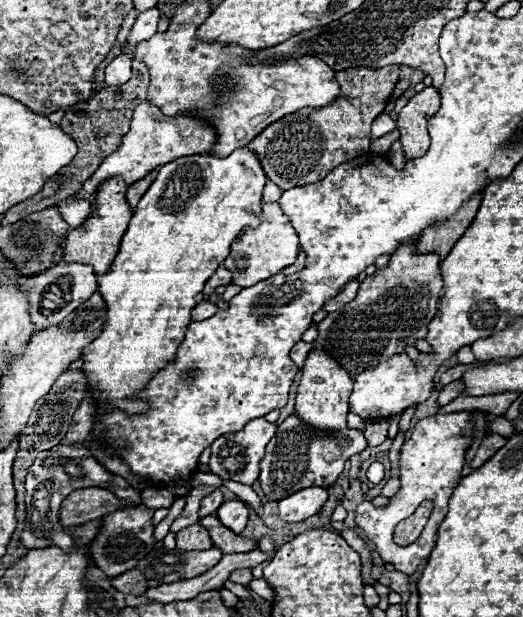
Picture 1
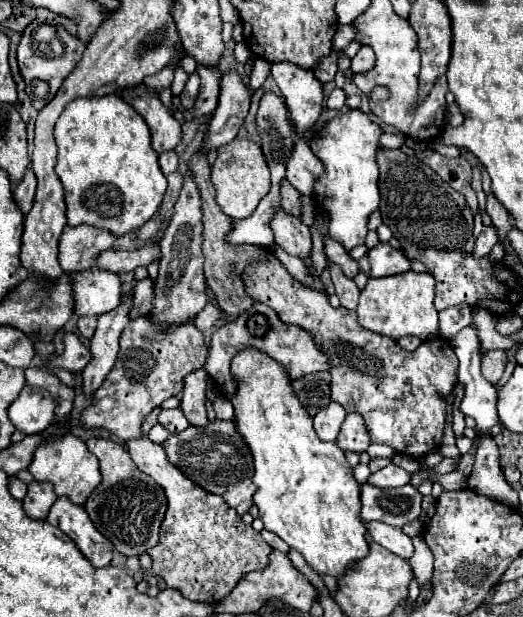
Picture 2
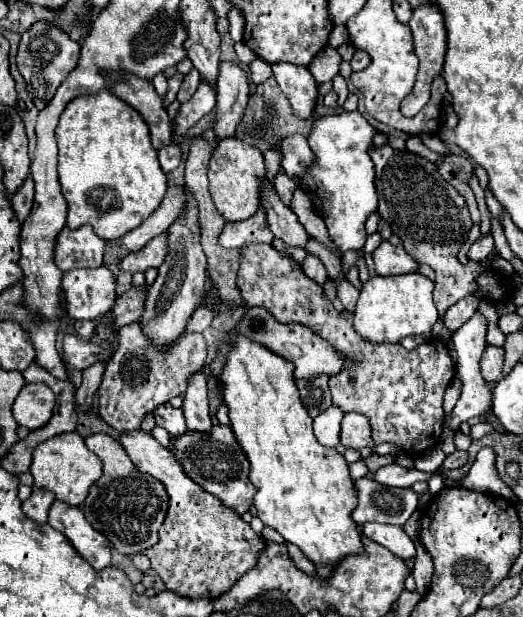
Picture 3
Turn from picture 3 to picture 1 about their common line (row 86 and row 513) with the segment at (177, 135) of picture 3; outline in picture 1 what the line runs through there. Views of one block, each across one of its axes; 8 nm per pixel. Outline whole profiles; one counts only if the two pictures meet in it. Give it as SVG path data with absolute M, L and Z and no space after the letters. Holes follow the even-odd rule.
M220 490L208 494L208 496L202 500L202 504L200 504L200 512L198 512L200 518L202 518L202 516L212 516L212 514L216 514L216 510L220 508L222 502L224 502L224 498L222 498L222 492L220 492Z

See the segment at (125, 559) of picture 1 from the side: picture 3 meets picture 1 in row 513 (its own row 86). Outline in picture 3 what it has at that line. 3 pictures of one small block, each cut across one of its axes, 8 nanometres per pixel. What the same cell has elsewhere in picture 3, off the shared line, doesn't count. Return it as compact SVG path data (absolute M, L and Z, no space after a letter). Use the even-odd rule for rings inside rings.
M128 76L126 82L114 84L112 92L130 104L148 124L152 146L156 150L170 146L174 140L174 120L168 116L160 96L156 94L150 80L138 80L134 76Z

